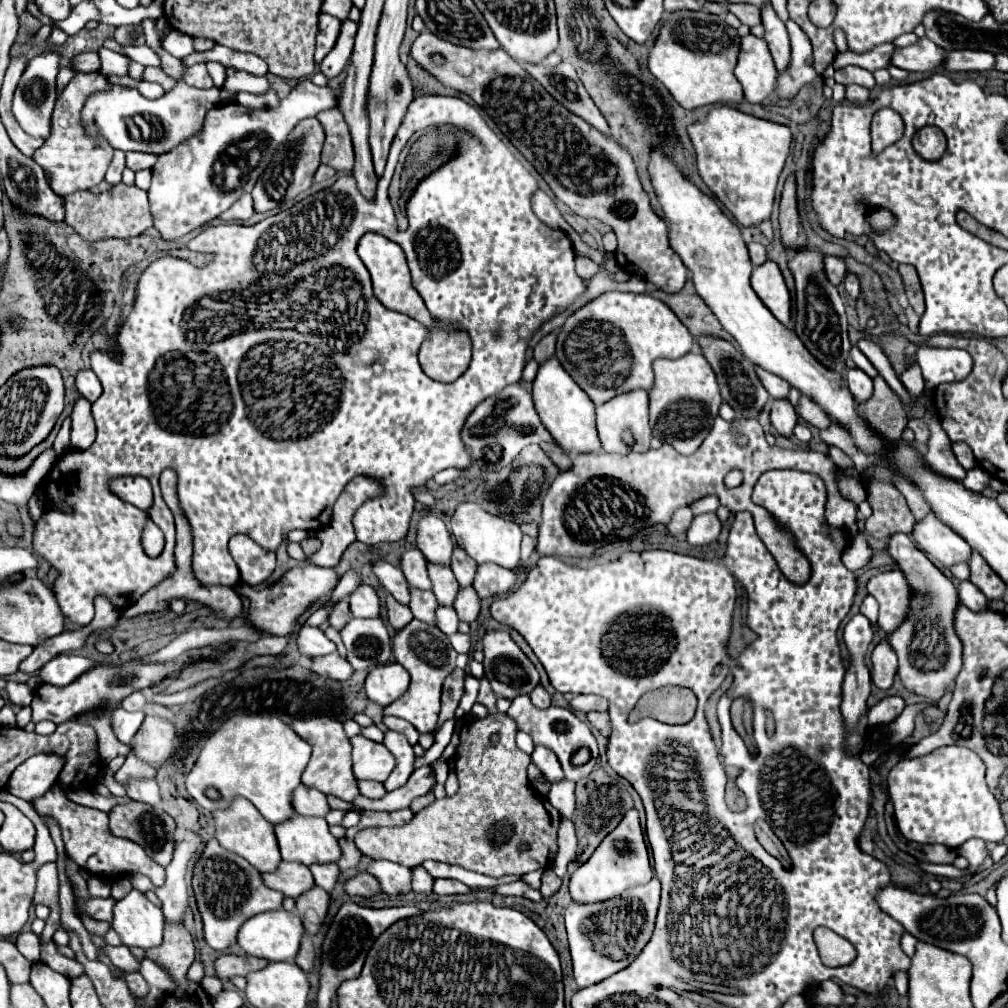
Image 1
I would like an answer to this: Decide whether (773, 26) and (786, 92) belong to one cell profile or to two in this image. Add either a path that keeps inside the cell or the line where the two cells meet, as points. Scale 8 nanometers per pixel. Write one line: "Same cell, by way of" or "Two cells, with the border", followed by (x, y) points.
Two cells, with the border (778, 73), (784, 72), (784, 69), (787, 69), (788, 61), (790, 61), (791, 55), (791, 45), (785, 23)

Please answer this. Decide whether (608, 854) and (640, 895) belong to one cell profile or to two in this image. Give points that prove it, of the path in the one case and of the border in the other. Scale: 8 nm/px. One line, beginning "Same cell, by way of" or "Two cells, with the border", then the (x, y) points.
Two cells, with the border (572, 901), (597, 903), (615, 896), (621, 896), (629, 888), (647, 884), (654, 875)

